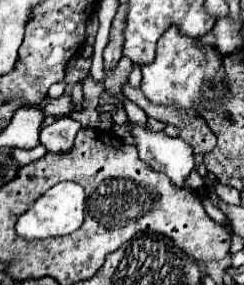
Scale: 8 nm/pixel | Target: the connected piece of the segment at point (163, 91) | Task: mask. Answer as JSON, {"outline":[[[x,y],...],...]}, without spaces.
{"outline":[[[169,28],[161,40],[157,42],[157,58],[153,64],[149,66],[143,66],[143,82],[141,82],[141,90],[145,92],[145,96],[151,100],[151,102],[157,102],[157,104],[177,104],[181,108],[193,108],[193,102],[201,96],[201,86],[205,82],[213,84],[215,90],[217,90],[217,96],[223,98],[225,96],[225,86],[223,86],[223,70],[221,70],[221,62],[223,62],[223,56],[207,46],[207,48],[201,48],[197,44],[199,40],[197,38],[185,38],[181,34],[177,34],[177,28]]]}

